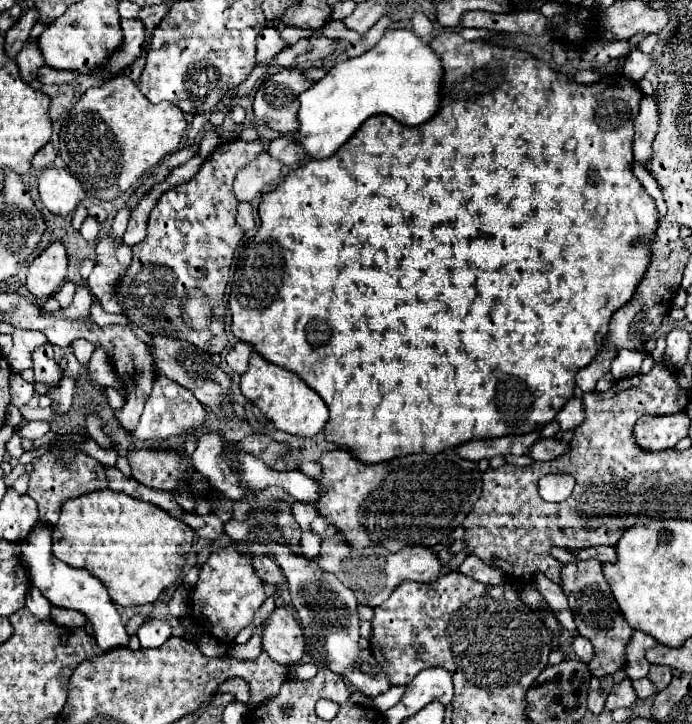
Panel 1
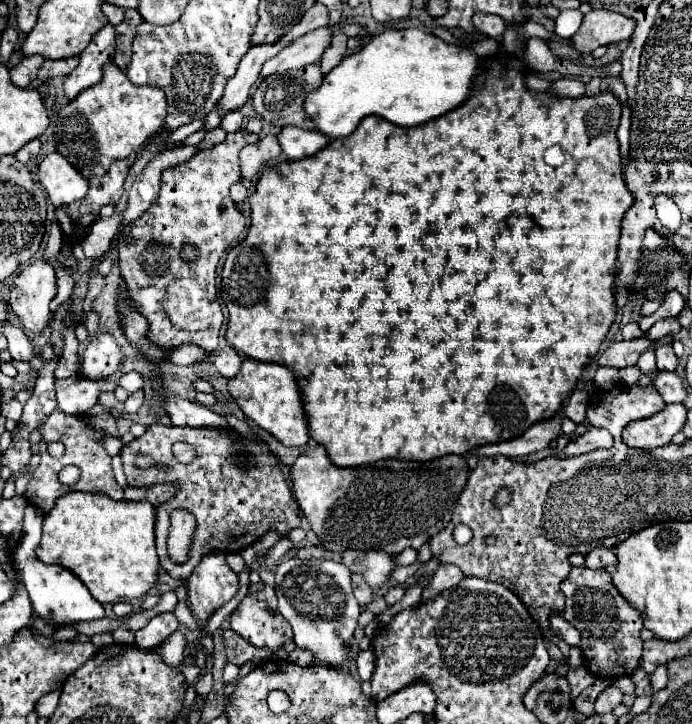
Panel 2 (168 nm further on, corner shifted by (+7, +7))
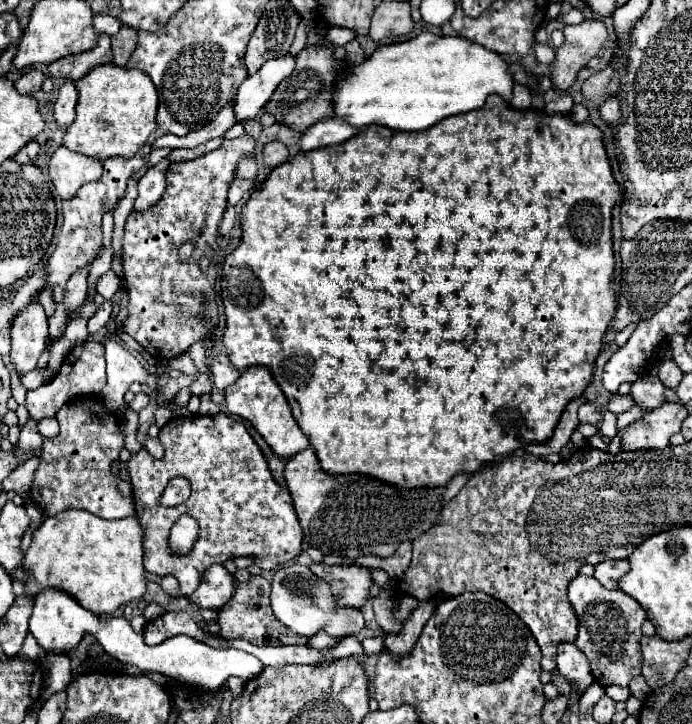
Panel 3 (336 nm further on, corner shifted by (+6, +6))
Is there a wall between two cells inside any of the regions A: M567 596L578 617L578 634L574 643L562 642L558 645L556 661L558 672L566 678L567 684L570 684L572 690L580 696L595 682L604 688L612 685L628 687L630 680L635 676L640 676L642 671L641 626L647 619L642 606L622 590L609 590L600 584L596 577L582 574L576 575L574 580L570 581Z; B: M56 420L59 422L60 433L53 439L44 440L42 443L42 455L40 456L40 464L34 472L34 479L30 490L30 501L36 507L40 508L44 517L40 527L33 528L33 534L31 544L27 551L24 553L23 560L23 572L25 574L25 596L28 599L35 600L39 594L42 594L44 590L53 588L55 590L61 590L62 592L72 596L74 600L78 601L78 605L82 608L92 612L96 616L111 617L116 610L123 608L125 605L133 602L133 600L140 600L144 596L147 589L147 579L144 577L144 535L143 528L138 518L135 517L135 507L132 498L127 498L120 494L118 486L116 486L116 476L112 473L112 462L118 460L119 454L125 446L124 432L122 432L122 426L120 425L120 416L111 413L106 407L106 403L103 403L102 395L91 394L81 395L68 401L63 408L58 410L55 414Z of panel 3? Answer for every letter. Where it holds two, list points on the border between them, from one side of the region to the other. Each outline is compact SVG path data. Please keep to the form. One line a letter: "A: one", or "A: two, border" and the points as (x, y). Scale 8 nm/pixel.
A: two, border (572, 643), (585, 656), (589, 669), (596, 681)
B: two, border (134, 516), (105, 518), (86, 509), (69, 508), (44, 518)

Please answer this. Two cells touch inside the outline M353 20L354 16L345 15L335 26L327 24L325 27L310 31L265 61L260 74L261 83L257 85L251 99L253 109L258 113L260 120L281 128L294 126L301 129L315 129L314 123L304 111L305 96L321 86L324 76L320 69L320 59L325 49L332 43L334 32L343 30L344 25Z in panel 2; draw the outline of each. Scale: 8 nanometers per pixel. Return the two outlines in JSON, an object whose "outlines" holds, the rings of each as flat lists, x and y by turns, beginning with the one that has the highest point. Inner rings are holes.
{"outlines":[[[345,15,335,26,327,24,325,27,319,27,302,35,285,48,281,48,273,58,265,61,260,76,268,78,271,74,280,74,305,65,320,63,323,52,332,43,334,32,343,30,344,25,353,20,355,20,354,16]],[[313,63,284,73,271,74,268,78,261,78,261,83,257,85,252,95,253,109,258,113,260,120,275,127,294,126,301,129,315,129,314,123,304,111,304,99,310,91,321,86,323,77,320,63]]]}

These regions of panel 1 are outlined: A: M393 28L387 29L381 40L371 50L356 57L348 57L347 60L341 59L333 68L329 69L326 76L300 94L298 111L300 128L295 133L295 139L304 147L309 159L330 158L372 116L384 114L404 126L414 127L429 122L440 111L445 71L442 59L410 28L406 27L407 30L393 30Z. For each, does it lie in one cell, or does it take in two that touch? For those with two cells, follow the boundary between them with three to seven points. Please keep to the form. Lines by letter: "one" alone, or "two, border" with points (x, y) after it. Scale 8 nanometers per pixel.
A: one

